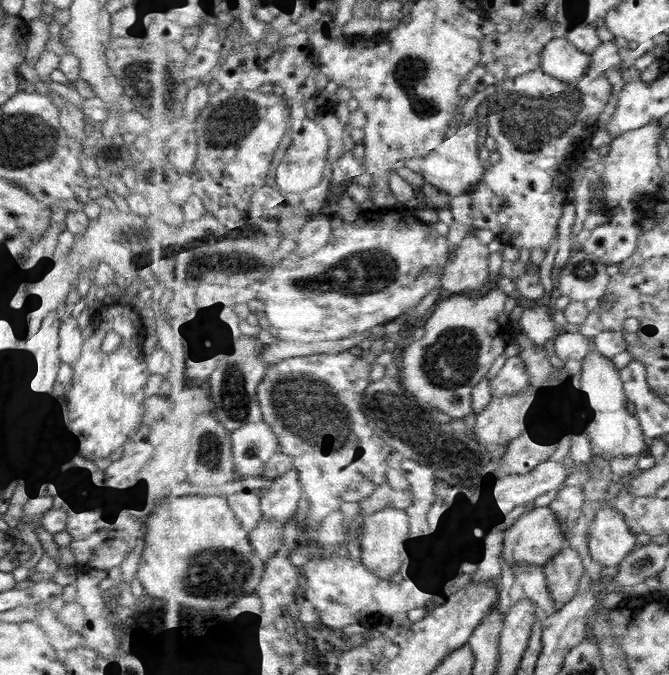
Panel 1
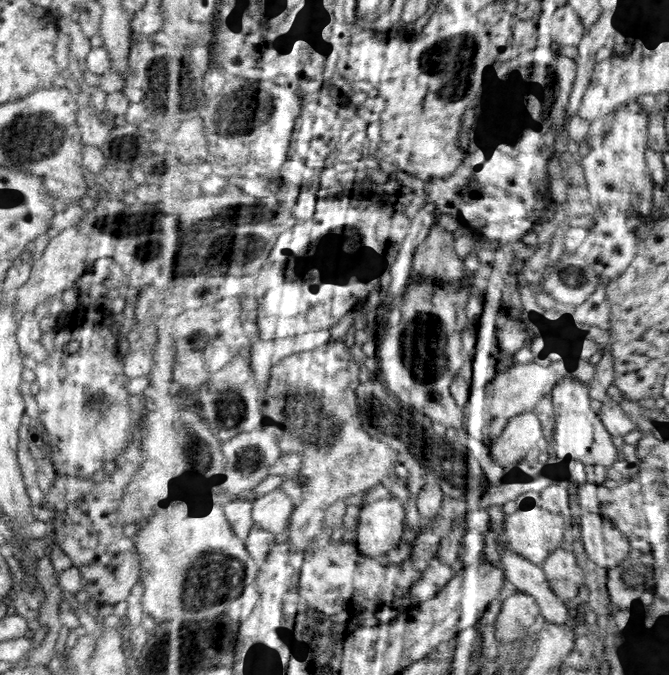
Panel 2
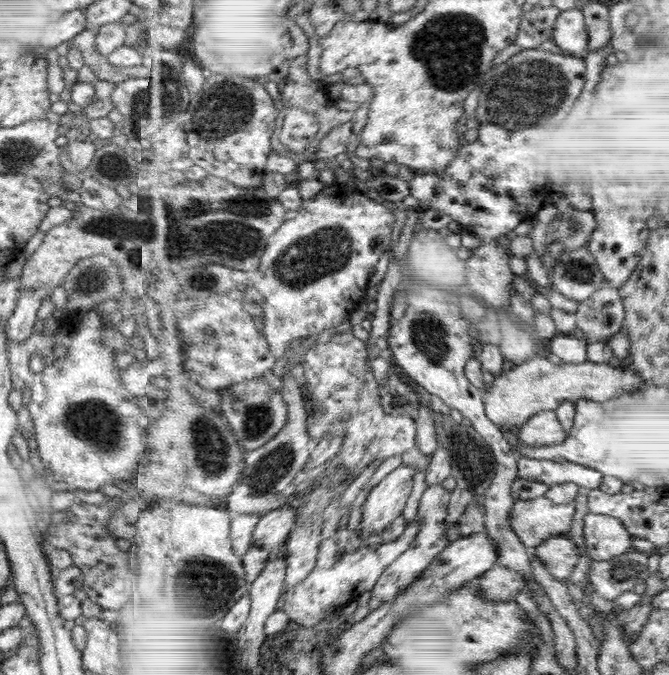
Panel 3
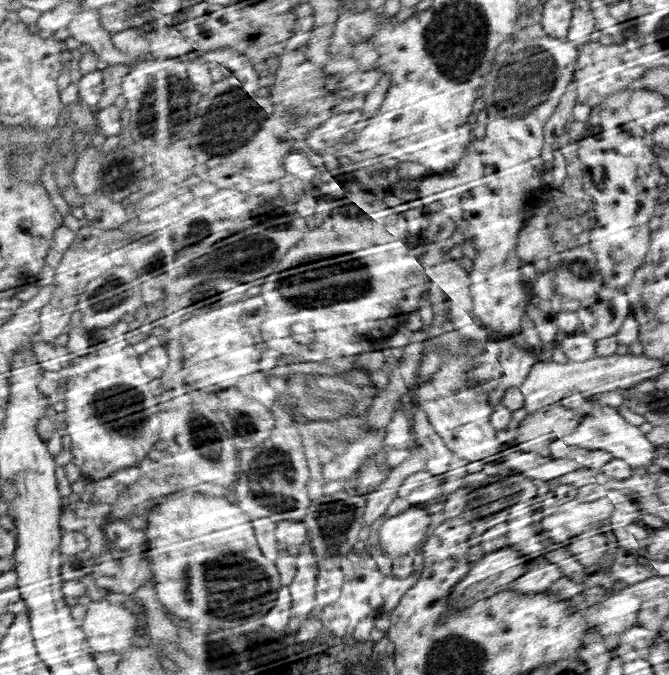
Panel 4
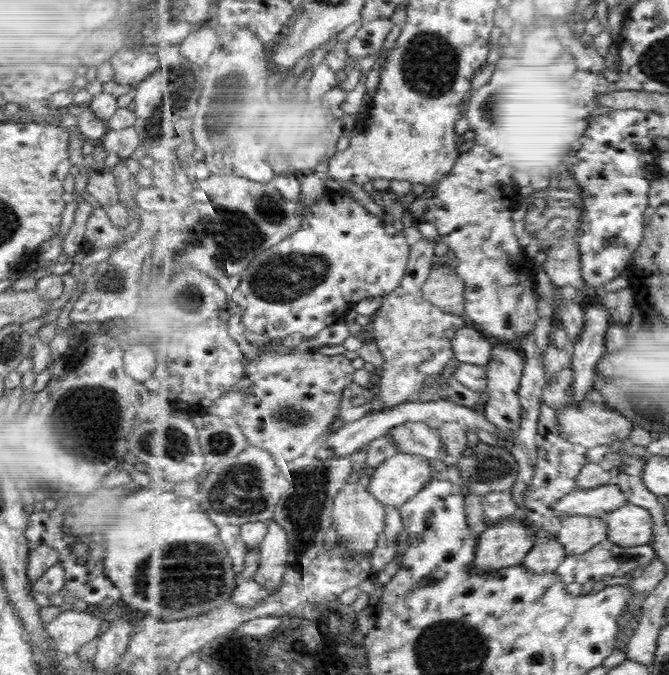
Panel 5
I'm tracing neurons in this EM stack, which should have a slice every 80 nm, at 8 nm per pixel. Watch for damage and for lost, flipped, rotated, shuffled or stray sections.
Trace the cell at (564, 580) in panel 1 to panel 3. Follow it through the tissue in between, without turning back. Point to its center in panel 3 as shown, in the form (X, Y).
(560, 554)

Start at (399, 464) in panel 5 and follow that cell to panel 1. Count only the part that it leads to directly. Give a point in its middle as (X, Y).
(387, 543)

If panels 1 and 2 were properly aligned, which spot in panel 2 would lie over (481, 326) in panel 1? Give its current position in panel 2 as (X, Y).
(450, 313)

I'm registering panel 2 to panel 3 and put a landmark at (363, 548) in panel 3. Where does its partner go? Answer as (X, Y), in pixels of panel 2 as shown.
(374, 556)

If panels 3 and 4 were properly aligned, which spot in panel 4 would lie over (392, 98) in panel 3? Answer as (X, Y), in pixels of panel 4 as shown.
(402, 90)

